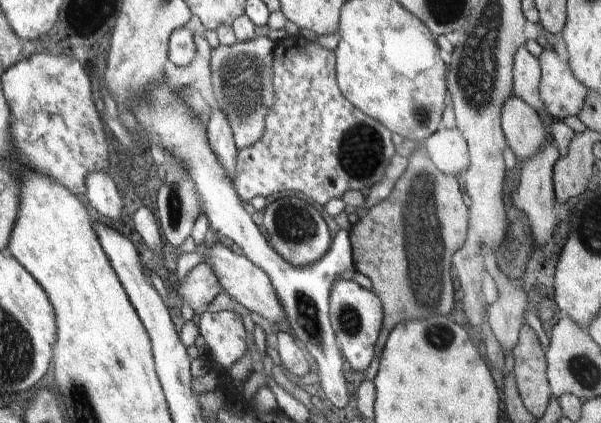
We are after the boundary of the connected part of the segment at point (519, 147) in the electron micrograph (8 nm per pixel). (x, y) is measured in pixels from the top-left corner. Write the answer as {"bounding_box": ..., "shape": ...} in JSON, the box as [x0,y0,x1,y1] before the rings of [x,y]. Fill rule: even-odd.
{"bounding_box":[502,97,546,161],"shape":[[[510,97],[502,107],[502,135],[506,147],[518,161],[528,161],[546,141],[546,131],[536,111],[518,97]]]}

